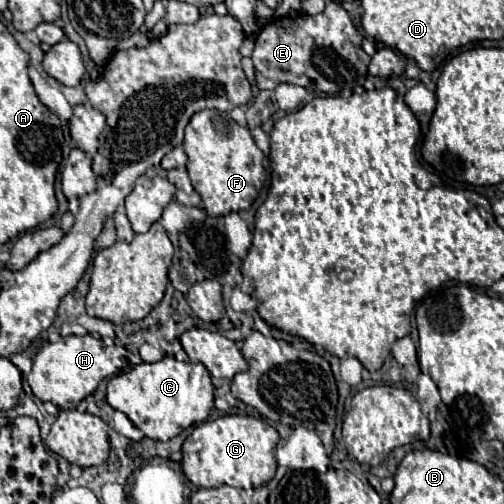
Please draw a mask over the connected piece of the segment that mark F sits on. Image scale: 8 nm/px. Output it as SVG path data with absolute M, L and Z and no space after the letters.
M217 109L197 111L185 127L183 147L189 157L189 179L195 191L201 195L203 209L209 215L217 217L251 207L265 183L265 169L263 153L255 145L247 127L237 125L229 113L221 113Z

